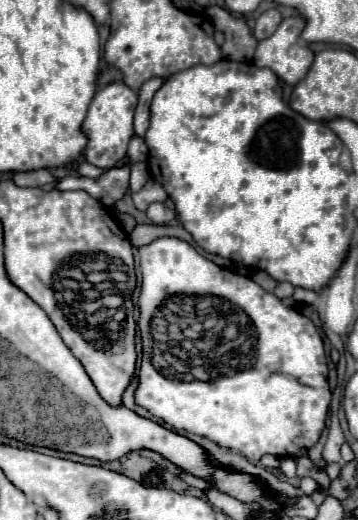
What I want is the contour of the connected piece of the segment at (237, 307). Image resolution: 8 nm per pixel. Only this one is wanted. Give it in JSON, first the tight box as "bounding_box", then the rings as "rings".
{"bounding_box":[135,237,331,461],"rings":[[[161,237],[139,247],[139,257],[143,275],[139,295],[143,359],[135,401],[173,429],[207,437],[221,447],[239,449],[251,461],[259,461],[263,455],[307,455],[325,429],[331,403],[323,339],[311,319],[285,307],[281,299],[263,291],[249,277],[221,269],[201,257],[177,237]]]}

